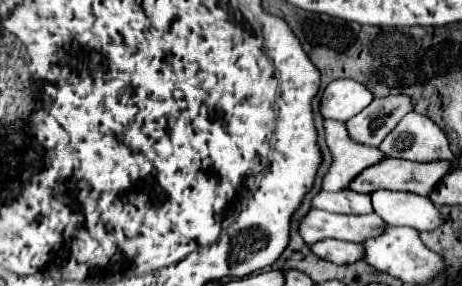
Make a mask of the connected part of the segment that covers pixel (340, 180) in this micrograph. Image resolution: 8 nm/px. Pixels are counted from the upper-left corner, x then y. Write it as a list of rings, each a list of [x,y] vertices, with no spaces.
[[[326,120],[326,144],[334,156],[334,164],[324,178],[322,190],[340,192],[366,168],[388,158],[380,148],[358,144],[348,136],[346,124],[340,120]]]

